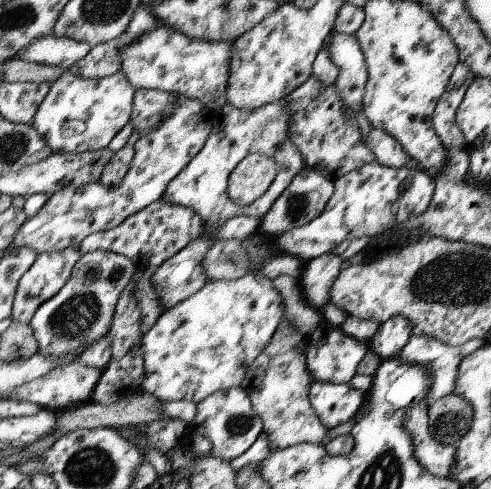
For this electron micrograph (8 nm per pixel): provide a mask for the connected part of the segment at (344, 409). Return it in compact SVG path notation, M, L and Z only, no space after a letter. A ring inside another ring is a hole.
M312 381L309 390L312 408L328 430L354 418L365 397L348 383L335 385Z

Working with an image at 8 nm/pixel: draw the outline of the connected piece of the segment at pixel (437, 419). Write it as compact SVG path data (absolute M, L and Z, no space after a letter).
M446 395L429 405L428 430L436 442L455 445L472 426L473 408L461 396Z

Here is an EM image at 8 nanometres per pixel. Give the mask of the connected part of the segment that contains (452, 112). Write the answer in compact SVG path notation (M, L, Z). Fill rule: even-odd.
M458 62L448 86L438 100L433 112L433 127L447 149L464 150L464 137L457 125L456 114L465 92L474 80L474 74L464 64Z

